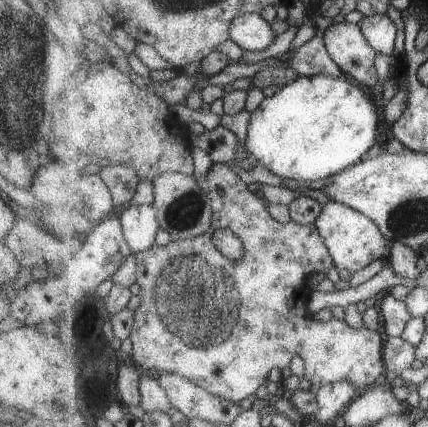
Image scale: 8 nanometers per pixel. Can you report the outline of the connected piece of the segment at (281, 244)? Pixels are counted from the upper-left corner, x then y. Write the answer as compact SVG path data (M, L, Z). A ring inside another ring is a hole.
M223 163L213 164L207 173L198 178L199 186L212 197L212 225L211 228L201 236L192 239L170 240L166 245L155 245L153 248L136 253L138 258L138 284L141 286L141 305L134 311L135 328L130 340L133 342L133 360L142 368L147 370L156 370L160 373L177 373L178 375L188 378L197 386L210 390L213 394L222 396L227 400L233 401L239 405L245 398L254 395L261 386L267 384L267 376L273 368L285 370L287 366L291 366L291 360L295 356L299 356L305 362L306 377L311 382L312 388L316 390L325 385L335 384L341 381L349 381L355 384L360 392L369 389L371 386L383 380L386 372L386 364L384 362L384 344L386 335L372 331L363 327L356 329L350 327L345 321L329 322L317 321L313 319L313 313L308 306L309 299L312 296L309 278L313 273L319 271L331 270L337 268L336 262L333 260L332 254L329 252L328 246L325 244L324 237L321 236L318 226L302 225L293 220L288 223L277 222L269 212L267 200L257 191L253 191L251 186L243 182L243 178L239 178L236 169L230 165ZM219 229L232 230L242 240L246 248L246 255L239 260L228 259L215 244L213 234Z

